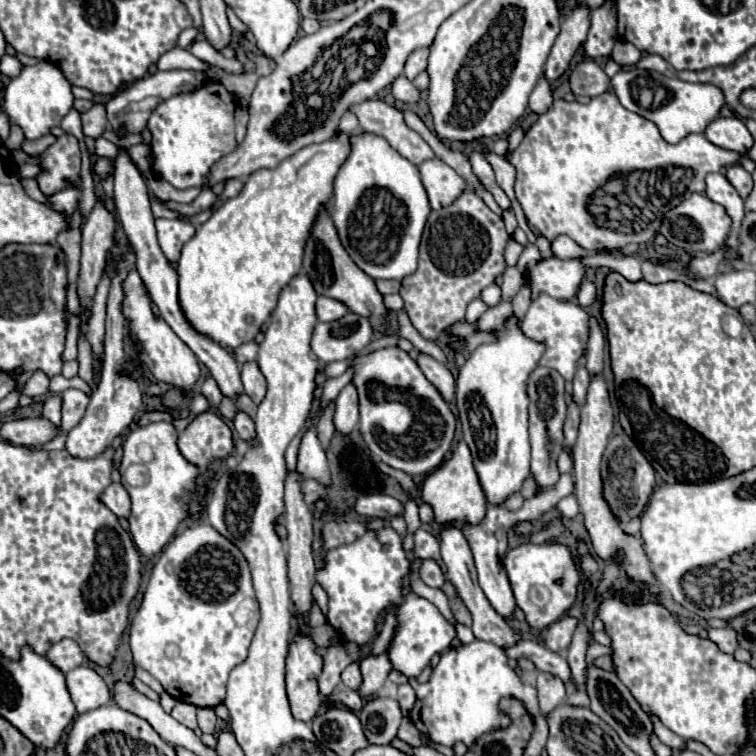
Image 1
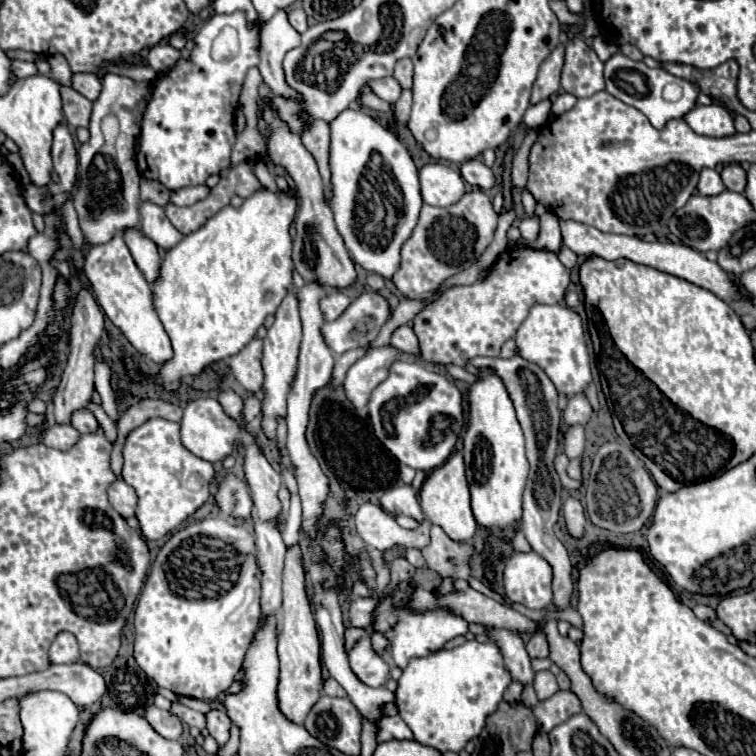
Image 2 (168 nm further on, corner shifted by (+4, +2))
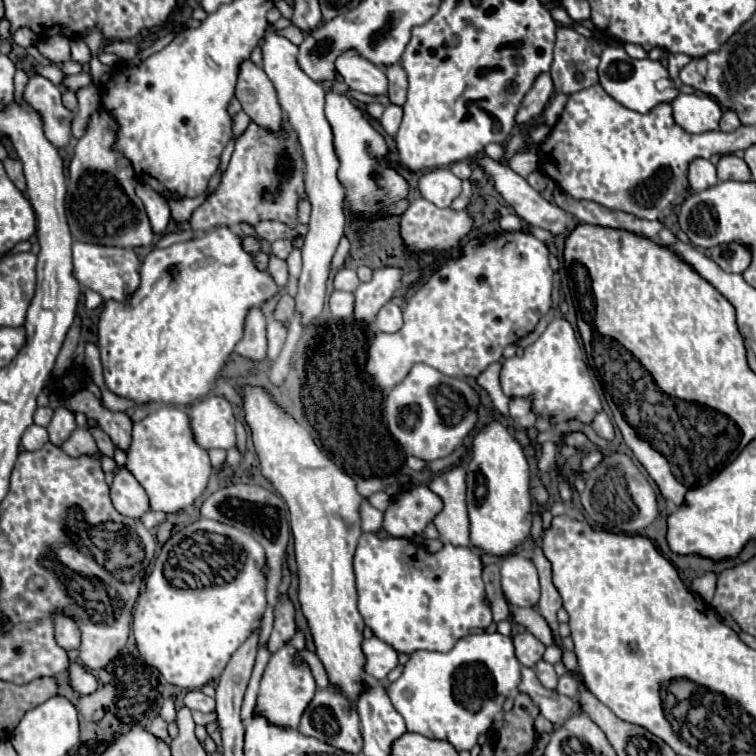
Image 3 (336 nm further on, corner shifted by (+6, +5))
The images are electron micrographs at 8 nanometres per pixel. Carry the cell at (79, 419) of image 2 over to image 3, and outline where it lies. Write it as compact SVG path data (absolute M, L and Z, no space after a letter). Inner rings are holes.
M87 426L87 430L91 432L91 436L97 442L97 448L101 450L101 454L105 456L113 456L113 442L109 440L109 436L99 428L99 426Z

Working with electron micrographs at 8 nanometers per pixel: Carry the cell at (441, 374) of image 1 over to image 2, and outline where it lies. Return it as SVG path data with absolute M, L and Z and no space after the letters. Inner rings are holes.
M401 325L391 333L391 345L407 353L417 353L417 337L409 325Z

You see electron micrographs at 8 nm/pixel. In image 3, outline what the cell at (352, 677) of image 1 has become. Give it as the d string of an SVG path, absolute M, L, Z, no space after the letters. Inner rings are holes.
M375 636L365 638L361 650L365 654L365 674L377 680L385 680L385 676L397 666L397 652Z

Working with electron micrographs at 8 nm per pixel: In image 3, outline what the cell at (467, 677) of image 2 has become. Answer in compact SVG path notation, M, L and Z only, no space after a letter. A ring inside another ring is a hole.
M499 632L469 634L463 636L449 652L413 652L403 668L403 674L393 684L389 684L387 692L395 710L403 716L407 732L417 732L431 740L447 740L457 752L461 752L471 750L477 744L477 736L491 726L495 714L501 712L505 698L517 690L521 680L519 668L521 664L515 656L513 640L509 636L501 636Z

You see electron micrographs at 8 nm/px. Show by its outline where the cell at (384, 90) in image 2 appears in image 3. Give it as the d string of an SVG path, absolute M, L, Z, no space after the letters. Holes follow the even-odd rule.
M345 52L337 58L337 72L355 92L365 92L371 96L387 96L387 76L383 68L377 68L369 60L361 60L357 52Z

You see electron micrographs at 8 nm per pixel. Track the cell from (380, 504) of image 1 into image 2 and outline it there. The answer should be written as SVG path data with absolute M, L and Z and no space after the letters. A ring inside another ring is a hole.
M401 485L401 487L387 489L385 495L381 497L381 507L391 515L397 515L397 513L409 515L417 523L421 523L425 519L423 511L421 511L421 505L419 505L419 499L417 499L417 491L411 485Z

